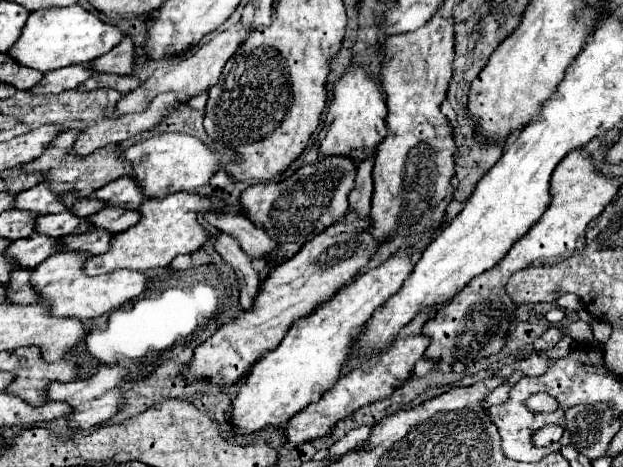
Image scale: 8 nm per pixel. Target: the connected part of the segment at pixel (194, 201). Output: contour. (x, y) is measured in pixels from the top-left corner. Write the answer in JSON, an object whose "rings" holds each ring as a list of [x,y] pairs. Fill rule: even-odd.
{"rings":[[[177,191],[169,193],[161,199],[145,199],[143,205],[139,207],[141,211],[141,221],[133,225],[127,231],[121,231],[115,235],[115,241],[111,241],[111,249],[103,255],[95,255],[87,261],[85,273],[87,275],[101,275],[109,273],[115,269],[153,269],[153,267],[167,267],[175,257],[179,255],[191,255],[197,249],[201,249],[209,241],[209,231],[199,225],[197,217],[205,215],[213,209],[223,207],[225,201],[219,197],[205,197],[189,191]]]}

